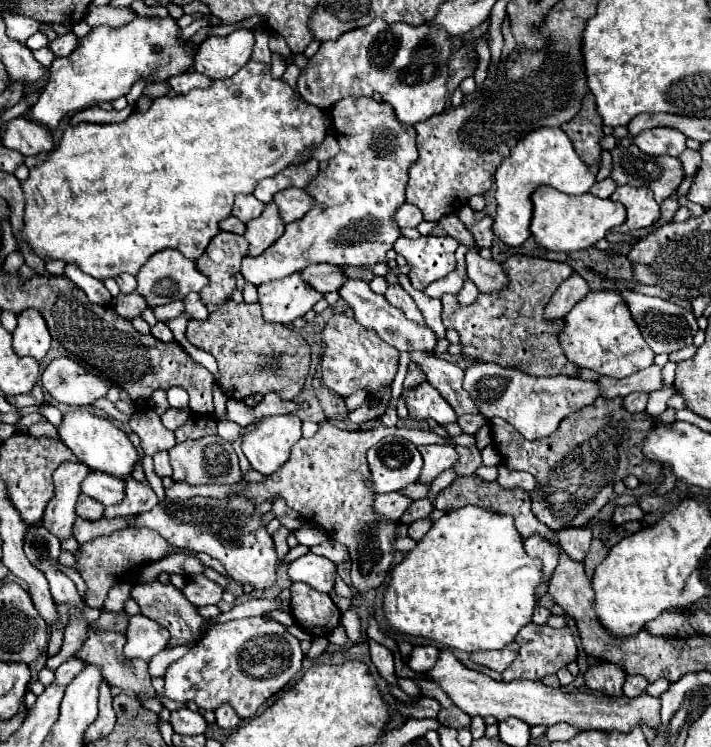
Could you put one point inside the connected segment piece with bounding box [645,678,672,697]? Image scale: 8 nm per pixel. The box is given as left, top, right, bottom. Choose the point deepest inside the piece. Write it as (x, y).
(656, 688)

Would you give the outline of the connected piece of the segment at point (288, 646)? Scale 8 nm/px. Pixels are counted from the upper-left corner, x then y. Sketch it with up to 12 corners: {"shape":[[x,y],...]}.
{"shape":[[256,616],[216,624],[162,696],[246,720],[300,672],[300,640]]}

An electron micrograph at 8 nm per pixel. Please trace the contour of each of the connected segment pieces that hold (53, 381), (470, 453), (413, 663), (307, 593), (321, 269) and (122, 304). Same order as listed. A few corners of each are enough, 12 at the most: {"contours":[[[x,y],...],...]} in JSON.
{"contours":[[[70,358],[52,360],[44,390],[62,404],[88,406],[110,384]],[[456,446],[456,476],[482,466],[476,446]],[[416,646],[408,666],[414,672],[428,672],[438,662],[438,648]],[[304,582],[290,592],[294,622],[328,636],[340,612],[328,594]],[[310,264],[300,272],[322,294],[338,290],[342,270],[332,264]],[[138,292],[114,298],[114,308],[122,318],[140,316],[146,302]]]}

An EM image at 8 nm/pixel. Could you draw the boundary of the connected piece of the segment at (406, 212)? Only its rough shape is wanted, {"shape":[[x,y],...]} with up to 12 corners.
{"shape":[[402,204],[394,216],[400,228],[416,228],[422,212],[412,204]]}

